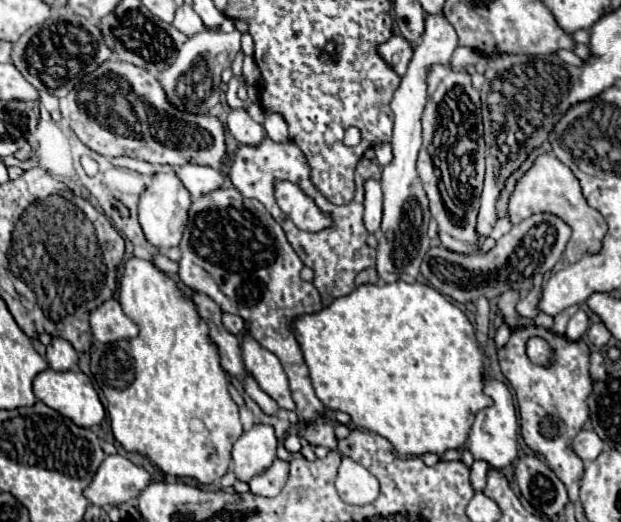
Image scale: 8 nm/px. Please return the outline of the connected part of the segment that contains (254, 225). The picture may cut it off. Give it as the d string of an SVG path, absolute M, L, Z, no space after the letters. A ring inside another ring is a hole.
M217 189L193 201L179 247L183 253L179 261L181 281L193 291L215 299L221 311L243 317L249 333L279 357L289 377L299 421L317 419L325 411L325 405L311 387L299 343L283 339L279 327L285 315L319 313L323 305L313 283L299 277L303 263L285 239L281 225L257 199L247 199L237 189Z

